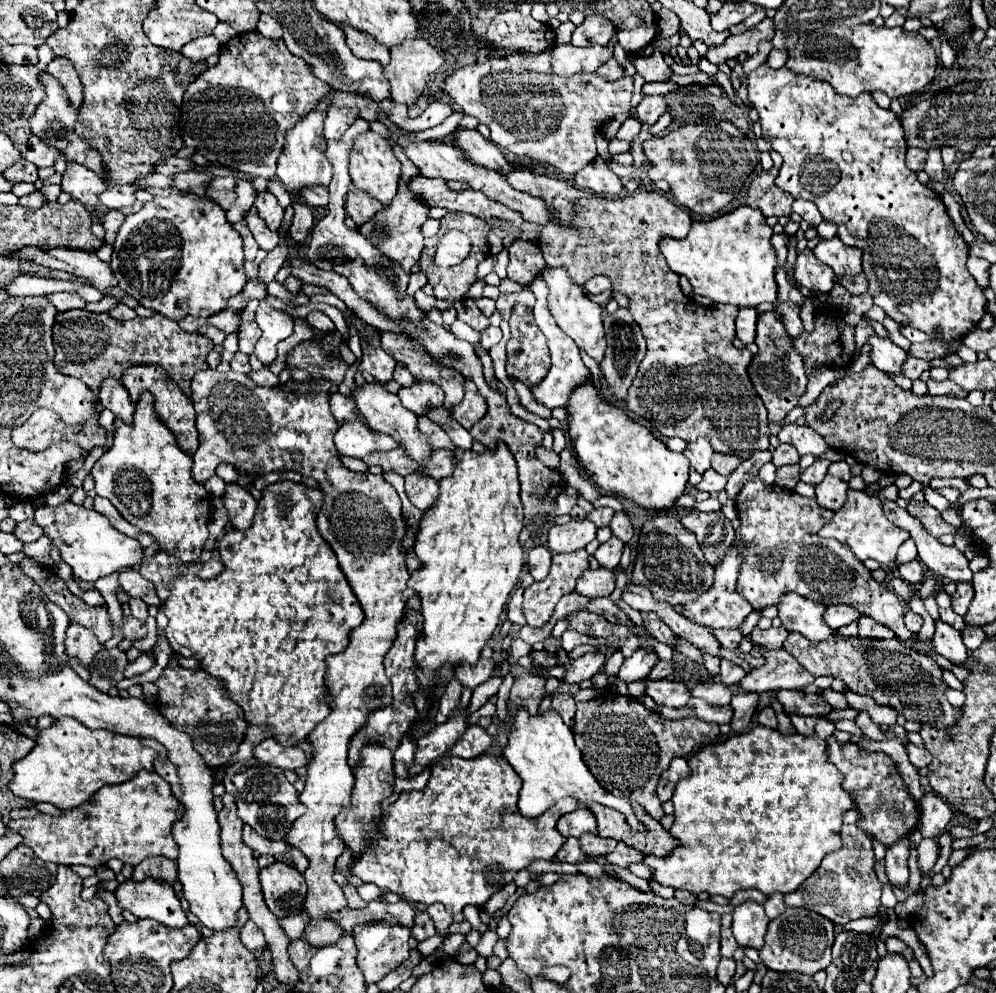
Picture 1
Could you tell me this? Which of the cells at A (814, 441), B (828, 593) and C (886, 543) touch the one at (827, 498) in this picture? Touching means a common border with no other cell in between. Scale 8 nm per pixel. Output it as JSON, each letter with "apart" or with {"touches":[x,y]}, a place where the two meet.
{"A":"apart","B":{"touches":[821,506]},"C":{"touches":[843,502]}}

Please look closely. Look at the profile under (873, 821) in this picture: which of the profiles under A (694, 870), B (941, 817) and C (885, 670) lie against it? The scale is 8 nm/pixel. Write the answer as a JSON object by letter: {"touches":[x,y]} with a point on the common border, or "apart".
{"A":{"touches":[840,774]},"B":{"touches":[920,814]},"C":"apart"}

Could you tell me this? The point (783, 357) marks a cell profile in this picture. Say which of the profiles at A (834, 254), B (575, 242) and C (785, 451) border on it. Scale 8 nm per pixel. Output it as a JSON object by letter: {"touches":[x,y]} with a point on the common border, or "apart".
{"A":"apart","B":{"touches":[755,389]},"C":"apart"}

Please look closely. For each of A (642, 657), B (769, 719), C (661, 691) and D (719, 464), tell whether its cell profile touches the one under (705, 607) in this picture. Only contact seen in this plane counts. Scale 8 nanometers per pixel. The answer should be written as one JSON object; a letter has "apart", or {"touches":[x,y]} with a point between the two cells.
{"A":"apart","B":"apart","C":"apart","D":"apart"}

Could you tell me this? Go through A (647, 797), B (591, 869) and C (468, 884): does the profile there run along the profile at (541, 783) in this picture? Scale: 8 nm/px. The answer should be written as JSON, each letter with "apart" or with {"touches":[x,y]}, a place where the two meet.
{"A":{"touches":[591,772]},"B":"apart","C":{"touches":[521,788]}}

